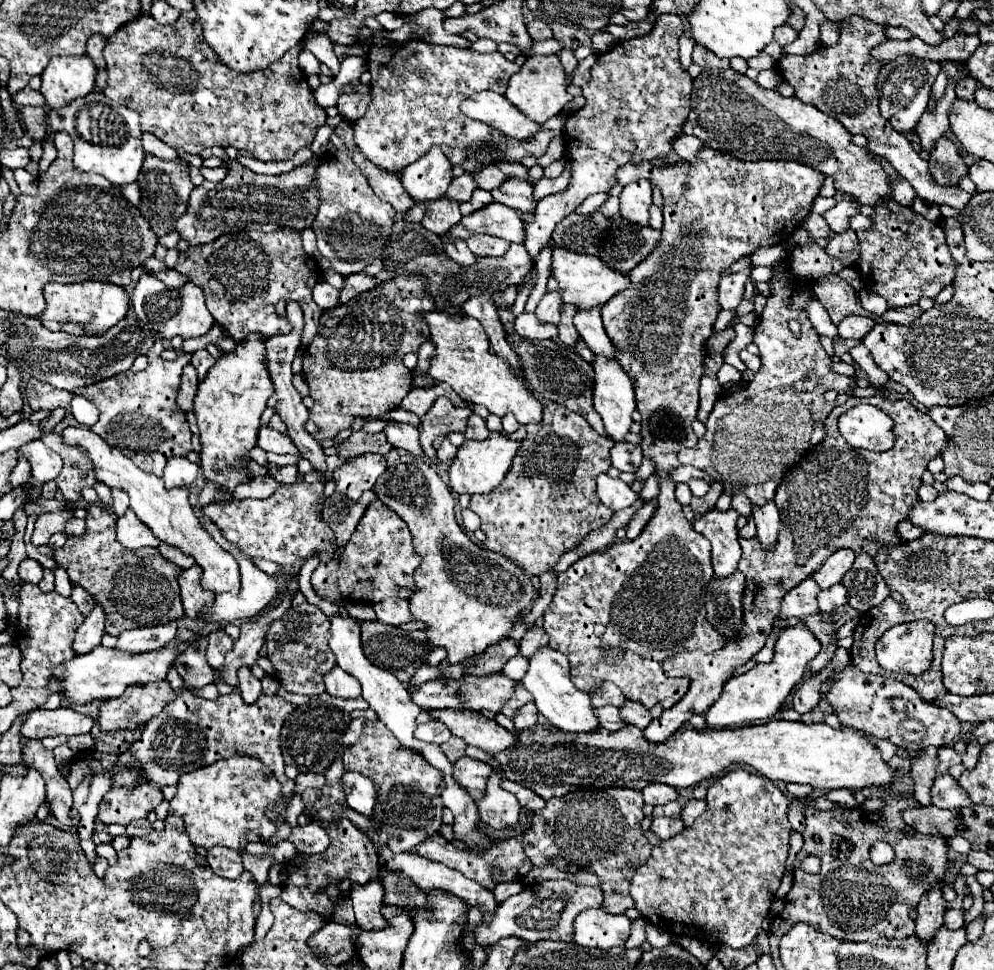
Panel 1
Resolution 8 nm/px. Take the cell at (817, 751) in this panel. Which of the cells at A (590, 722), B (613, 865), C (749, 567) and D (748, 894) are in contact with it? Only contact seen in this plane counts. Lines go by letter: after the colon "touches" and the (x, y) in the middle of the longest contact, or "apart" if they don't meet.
A: touches (573, 732)
B: touches (595, 787)
C: touches (660, 742)
D: touches (766, 777)

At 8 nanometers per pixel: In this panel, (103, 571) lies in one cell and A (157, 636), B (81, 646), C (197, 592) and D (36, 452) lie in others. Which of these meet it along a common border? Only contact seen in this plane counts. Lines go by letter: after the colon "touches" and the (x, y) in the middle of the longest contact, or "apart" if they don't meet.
A: touches (148, 625)
B: touches (104, 612)
C: touches (179, 593)
D: apart

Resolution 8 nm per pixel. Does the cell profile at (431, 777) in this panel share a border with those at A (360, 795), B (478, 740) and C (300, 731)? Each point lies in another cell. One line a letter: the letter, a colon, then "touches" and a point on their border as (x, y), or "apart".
A: touches (371, 781)
B: apart
C: touches (344, 735)

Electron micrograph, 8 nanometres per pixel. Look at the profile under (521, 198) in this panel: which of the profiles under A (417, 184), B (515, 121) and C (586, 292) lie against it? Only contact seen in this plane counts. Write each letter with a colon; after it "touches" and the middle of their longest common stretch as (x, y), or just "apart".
A: apart
B: apart
C: apart

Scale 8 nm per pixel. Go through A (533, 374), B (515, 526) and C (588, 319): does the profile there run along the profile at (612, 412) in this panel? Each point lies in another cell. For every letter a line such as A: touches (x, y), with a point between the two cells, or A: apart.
A: touches (592, 401)
B: touches (610, 438)
C: touches (606, 357)

